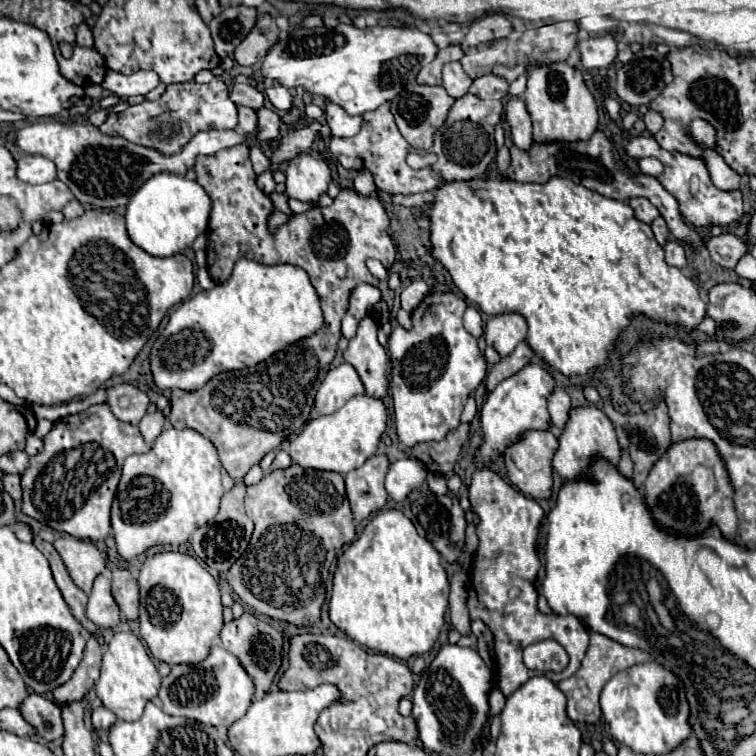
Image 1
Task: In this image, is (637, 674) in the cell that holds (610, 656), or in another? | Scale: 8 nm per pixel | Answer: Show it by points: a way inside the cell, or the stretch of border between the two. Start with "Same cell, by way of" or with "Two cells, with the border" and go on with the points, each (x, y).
Two cells, with the border (602, 721), (599, 700), (604, 685), (616, 673), (628, 669), (632, 665), (651, 661), (654, 657)

